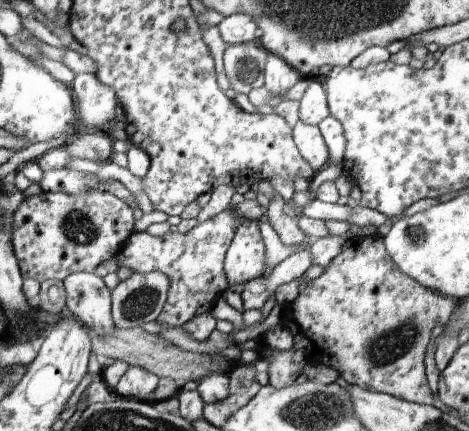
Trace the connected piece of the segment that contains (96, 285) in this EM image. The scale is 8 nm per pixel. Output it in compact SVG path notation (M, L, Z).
M80 272L63 280L66 310L80 318L100 337L110 336L115 328L111 314L111 291L102 277Z

